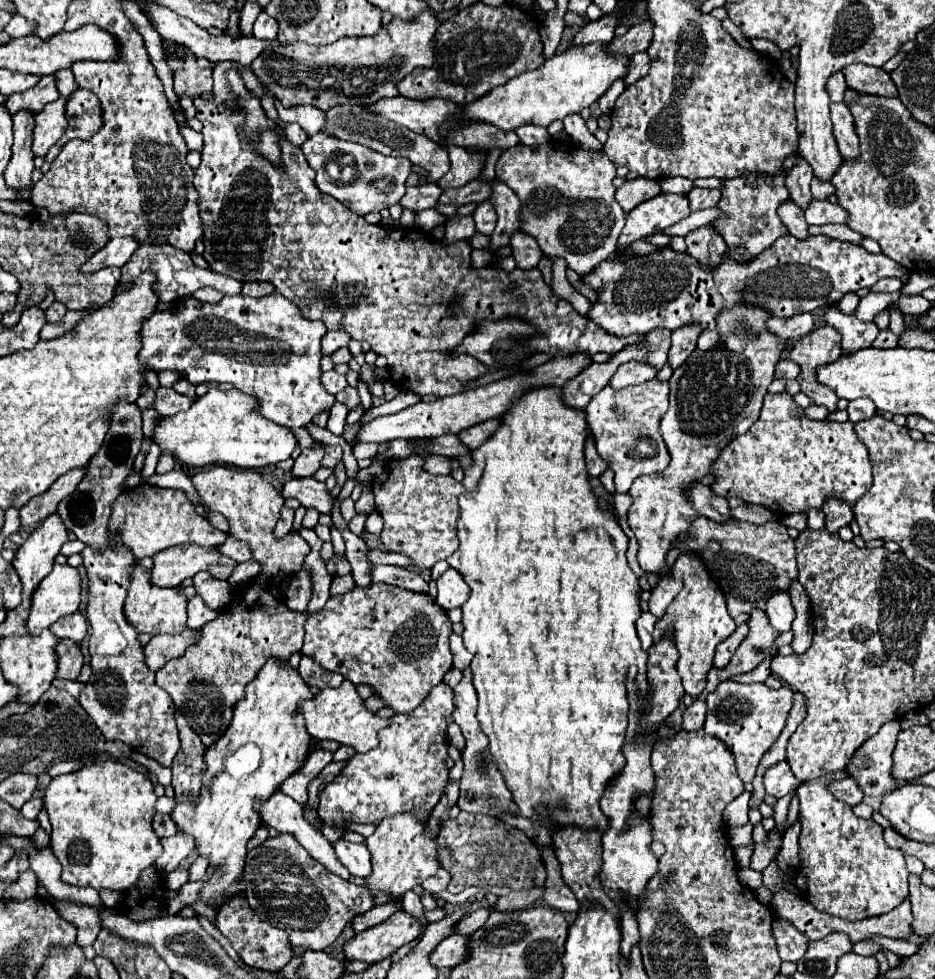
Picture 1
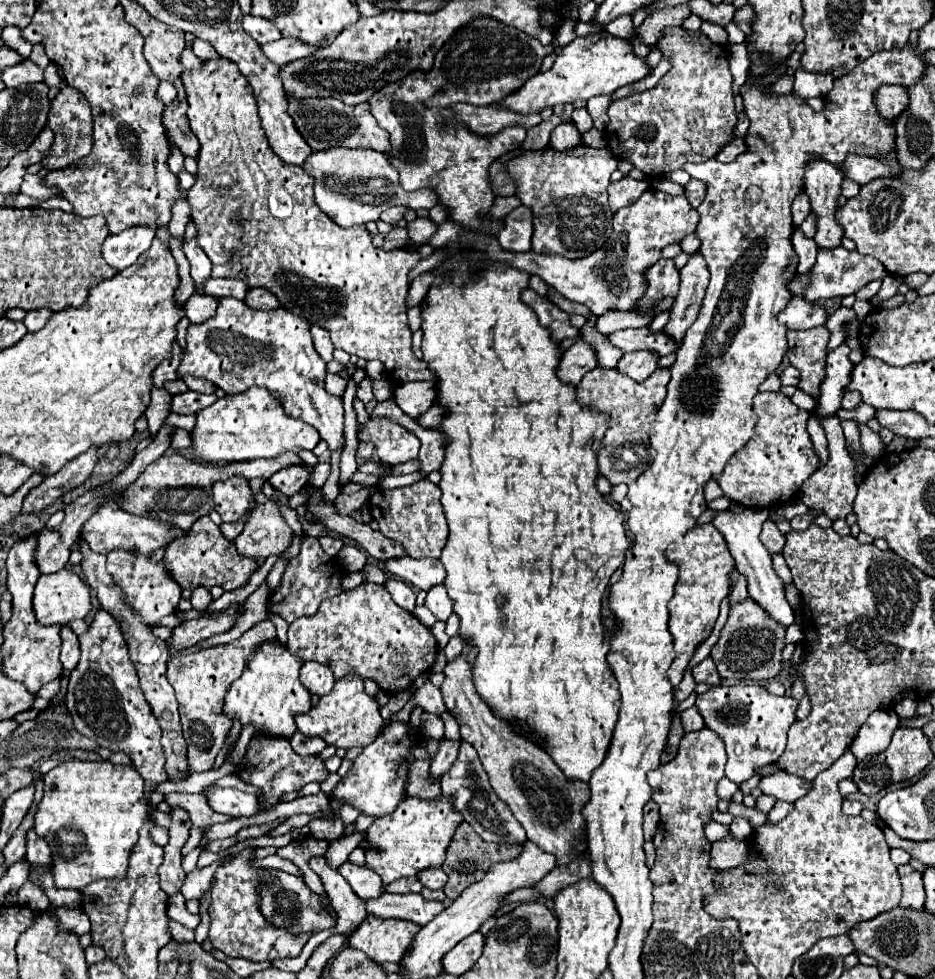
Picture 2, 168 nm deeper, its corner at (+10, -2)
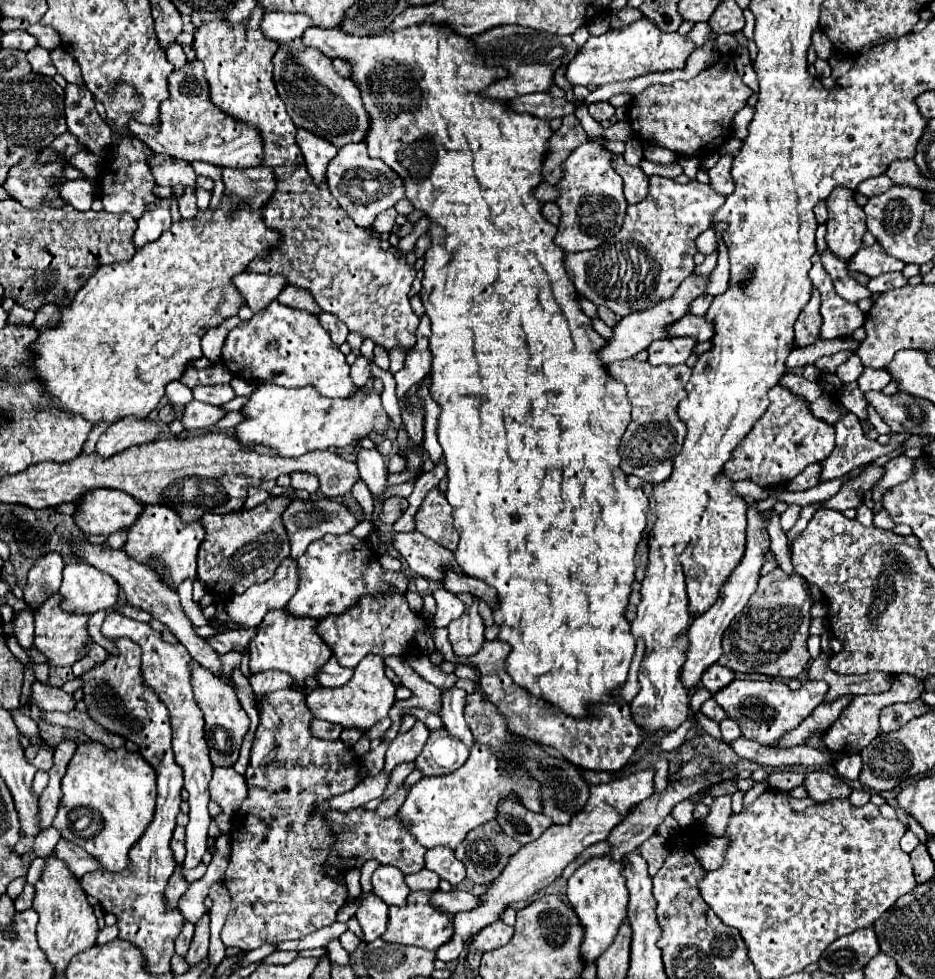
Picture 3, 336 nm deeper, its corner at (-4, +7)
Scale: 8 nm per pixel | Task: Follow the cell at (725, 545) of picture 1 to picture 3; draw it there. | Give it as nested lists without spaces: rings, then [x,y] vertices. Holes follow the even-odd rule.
[[[792,504],[784,514],[780,514],[780,526],[782,526],[782,530],[784,530],[784,532],[788,532],[788,530],[796,524],[798,516],[800,516],[800,506]]]

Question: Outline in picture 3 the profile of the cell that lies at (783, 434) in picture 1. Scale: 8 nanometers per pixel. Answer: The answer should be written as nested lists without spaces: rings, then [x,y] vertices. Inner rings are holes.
[[[772,386],[770,406],[766,414],[754,424],[750,434],[736,446],[730,462],[724,466],[724,474],[730,480],[750,480],[762,488],[786,486],[808,464],[826,460],[834,450],[834,426],[816,418],[806,398],[796,396],[786,386]]]

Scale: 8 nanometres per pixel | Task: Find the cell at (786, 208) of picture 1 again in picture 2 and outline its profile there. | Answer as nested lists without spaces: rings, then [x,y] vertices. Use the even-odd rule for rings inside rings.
[[[796,229],[794,235],[792,235],[792,243],[794,243],[794,249],[796,249],[798,257],[800,257],[798,271],[800,271],[802,275],[808,273],[808,271],[812,271],[812,267],[814,267],[814,263],[816,263],[816,251],[818,251],[814,239],[806,239],[804,233],[802,233],[800,229]]]

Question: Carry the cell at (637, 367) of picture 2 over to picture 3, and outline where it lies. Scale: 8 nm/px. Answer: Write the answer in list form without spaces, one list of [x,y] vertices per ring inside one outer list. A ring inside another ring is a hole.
[[[664,338],[664,340],[654,340],[648,346],[648,362],[652,366],[682,364],[692,354],[694,346],[696,346],[694,338]]]

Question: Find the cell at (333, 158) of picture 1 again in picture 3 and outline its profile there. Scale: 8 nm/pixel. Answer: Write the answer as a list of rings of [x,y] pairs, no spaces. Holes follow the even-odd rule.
[[[366,142],[360,144],[348,144],[342,146],[338,150],[338,154],[330,160],[328,164],[328,186],[332,196],[338,200],[340,208],[362,228],[370,226],[376,216],[386,210],[392,208],[398,200],[404,198],[406,190],[404,190],[404,182],[402,178],[390,170],[390,166],[386,166],[380,158],[370,158],[368,156],[368,148]]]

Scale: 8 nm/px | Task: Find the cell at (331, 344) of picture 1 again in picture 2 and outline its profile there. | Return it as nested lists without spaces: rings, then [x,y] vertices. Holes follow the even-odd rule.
[[[312,323],[312,325],[310,325],[310,333],[312,333],[314,347],[316,347],[318,355],[320,355],[324,361],[330,361],[330,359],[332,359],[332,351],[334,351],[334,347],[332,347],[332,341],[330,341],[328,331],[324,331],[320,325]]]

